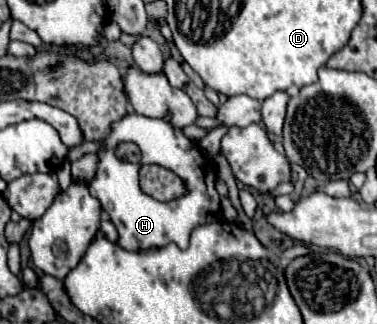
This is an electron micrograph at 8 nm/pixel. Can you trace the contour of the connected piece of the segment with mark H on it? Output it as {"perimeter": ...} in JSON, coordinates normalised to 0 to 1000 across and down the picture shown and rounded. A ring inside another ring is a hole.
{"perimeter":[[[361,346],[308,370],[286,420],[265,432],[260,512],[249,549],[233,562],[239,599],[265,623],[271,648],[302,685],[318,735],[313,753],[334,772],[393,772],[430,765],[451,747],[472,753],[483,772],[499,765],[499,735],[515,698],[552,685],[584,648],[584,599],[573,593],[573,531],[562,488],[541,481],[531,451],[499,432],[483,395],[462,395],[451,352],[435,364],[393,364]],[[318,438],[355,438],[377,463],[377,500],[414,500],[499,562],[499,605],[456,623],[419,623],[403,605],[382,599],[366,574],[366,506],[318,500],[302,481],[302,457]]]}

